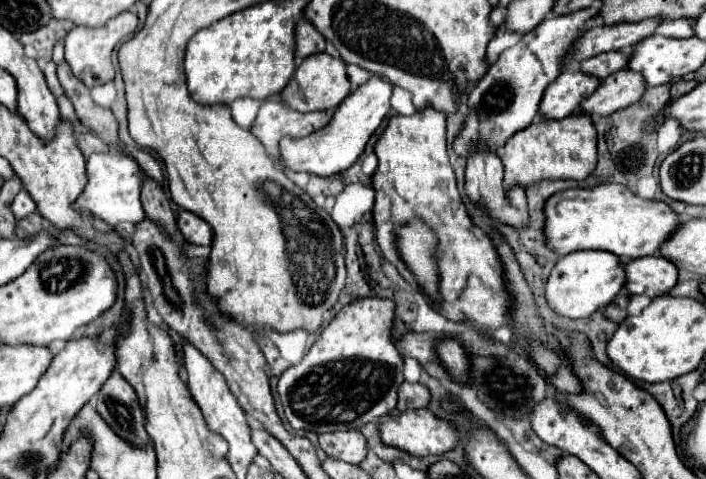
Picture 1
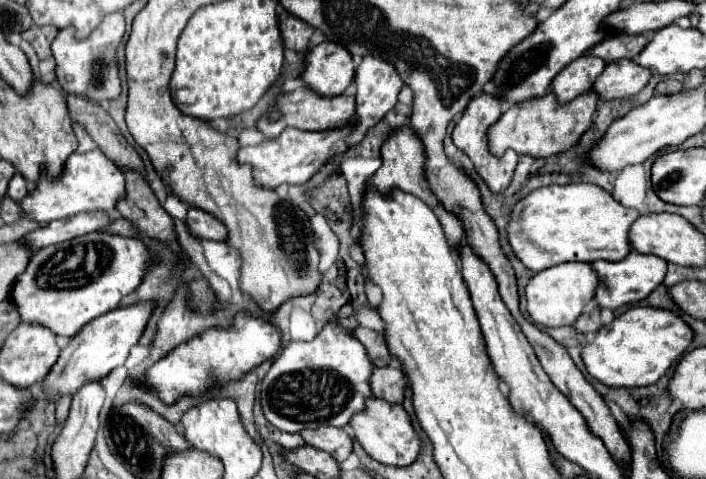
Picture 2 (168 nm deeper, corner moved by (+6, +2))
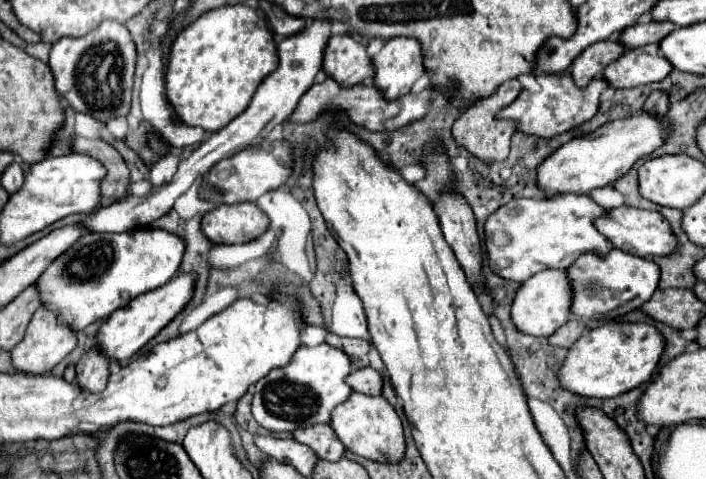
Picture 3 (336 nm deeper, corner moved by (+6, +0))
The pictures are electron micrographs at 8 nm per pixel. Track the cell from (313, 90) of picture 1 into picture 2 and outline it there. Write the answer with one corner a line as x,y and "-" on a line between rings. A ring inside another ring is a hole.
323,41
307,53
307,67
301,77
319,95
343,95
355,77
353,57
337,43

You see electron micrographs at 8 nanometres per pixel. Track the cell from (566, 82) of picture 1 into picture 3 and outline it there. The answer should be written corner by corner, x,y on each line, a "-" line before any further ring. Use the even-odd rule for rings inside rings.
601,41
587,47
571,65
569,73
579,89
585,89
591,79
599,77
603,69
623,53
623,45
617,41

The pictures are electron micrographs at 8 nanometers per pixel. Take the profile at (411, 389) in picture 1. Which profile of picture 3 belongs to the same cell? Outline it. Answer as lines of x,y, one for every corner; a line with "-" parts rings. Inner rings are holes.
371,367
355,369
351,373
351,377
347,377
347,383
357,393
365,393
365,395
381,395
383,393
383,375
379,375

